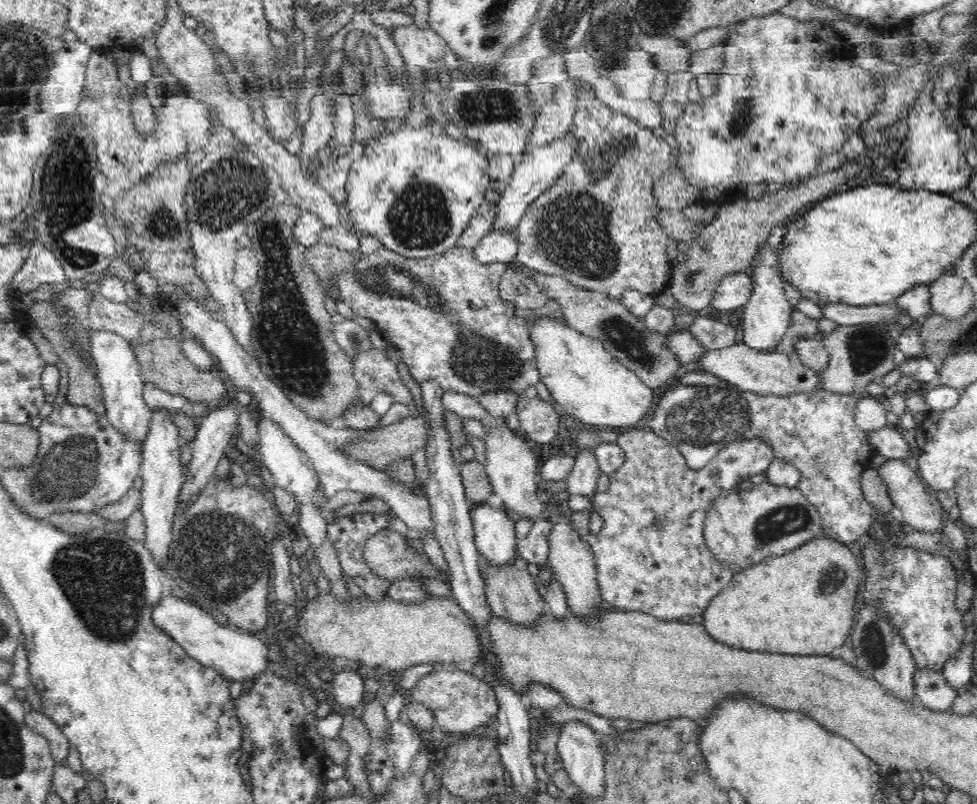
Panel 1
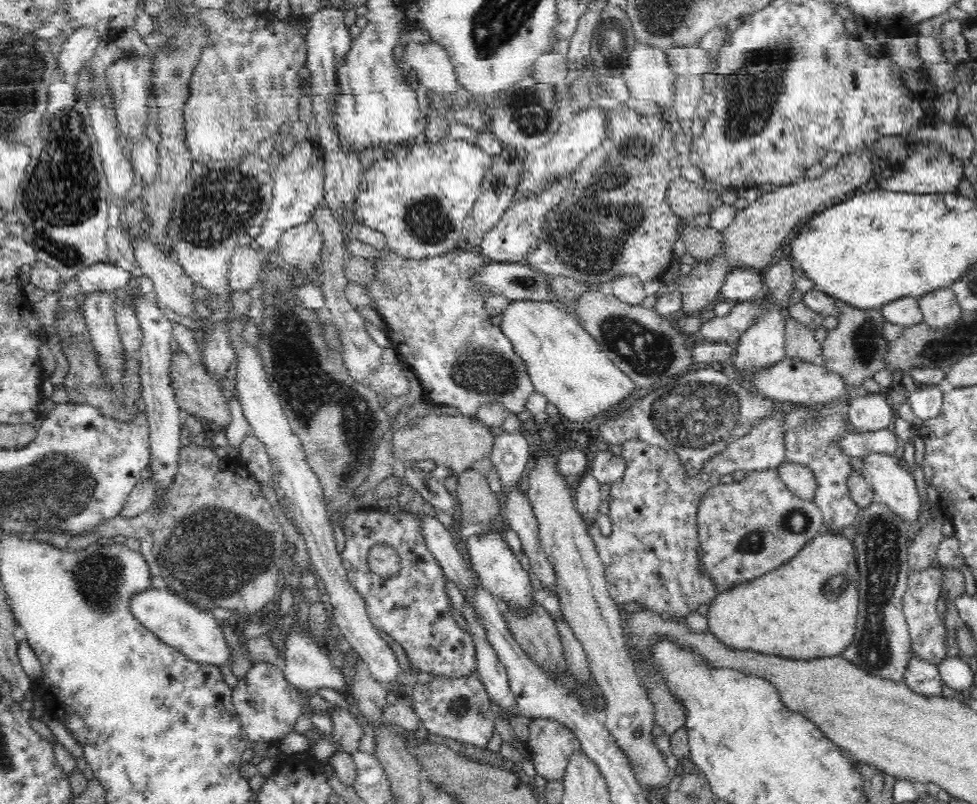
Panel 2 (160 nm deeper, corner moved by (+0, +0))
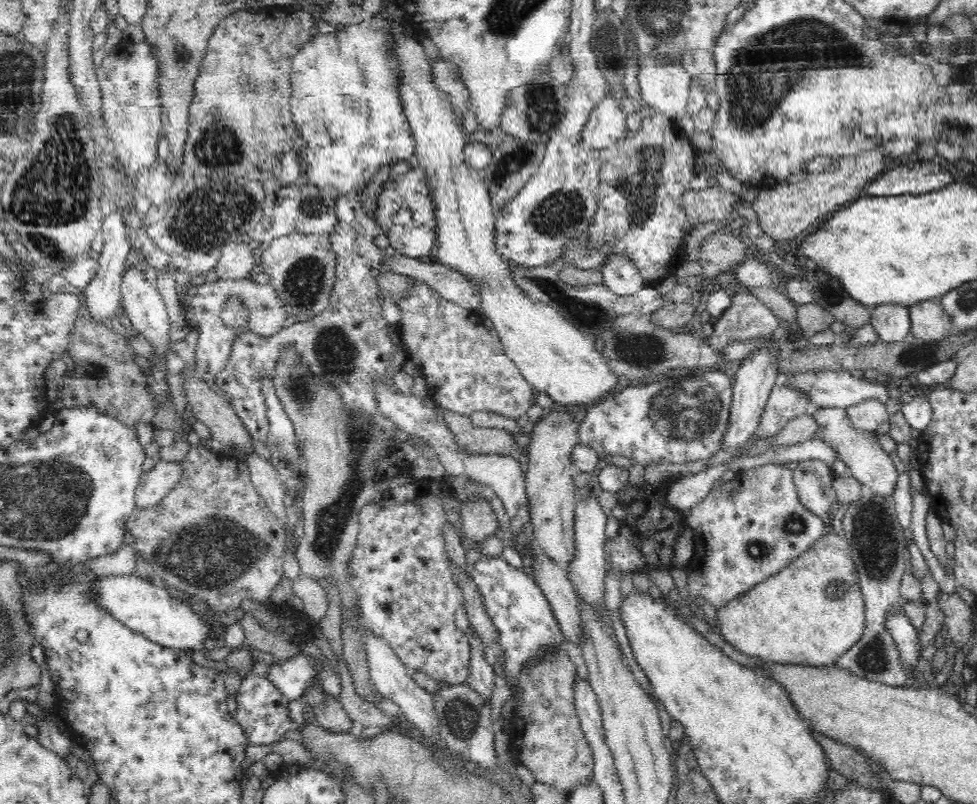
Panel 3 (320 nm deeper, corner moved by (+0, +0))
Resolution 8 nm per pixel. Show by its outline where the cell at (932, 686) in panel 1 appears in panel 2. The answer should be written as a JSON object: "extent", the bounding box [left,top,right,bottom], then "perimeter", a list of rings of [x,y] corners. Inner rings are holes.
{"extent":[904,652,942,697],"perimeter":[[[912,652],[906,664],[904,682],[912,691],[920,695],[926,697],[942,695],[942,684],[937,665],[922,660],[915,652]]]}

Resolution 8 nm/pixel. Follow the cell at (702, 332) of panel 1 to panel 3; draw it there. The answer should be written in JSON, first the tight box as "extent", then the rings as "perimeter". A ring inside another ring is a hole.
{"extent":[708,292,782,351],"perimeter":[[[742,292],[732,294],[730,306],[719,316],[713,326],[714,334],[708,339],[718,351],[749,339],[769,339],[782,321],[756,297]]]}

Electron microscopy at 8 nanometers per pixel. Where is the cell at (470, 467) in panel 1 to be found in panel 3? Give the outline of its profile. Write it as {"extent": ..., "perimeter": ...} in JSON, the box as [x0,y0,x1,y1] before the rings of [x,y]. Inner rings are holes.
{"extent":[461,499,499,546],"perimeter":[[[486,499],[466,501],[461,505],[461,523],[465,538],[478,546],[499,529],[496,514]]]}

